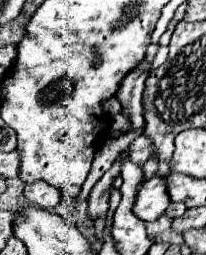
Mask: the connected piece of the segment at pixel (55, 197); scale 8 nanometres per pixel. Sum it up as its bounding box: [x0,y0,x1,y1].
[24,180,62,210]

